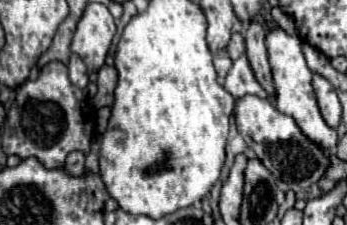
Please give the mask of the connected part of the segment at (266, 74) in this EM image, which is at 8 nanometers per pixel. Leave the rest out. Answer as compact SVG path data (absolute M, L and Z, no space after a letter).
M256 20L250 22L244 42L246 42L246 56L250 62L250 68L254 70L254 76L258 78L260 86L268 92L268 98L276 96L274 90L274 82L272 82L272 74L270 74L270 64L268 64L268 52L266 52L266 30L262 24L258 24Z

